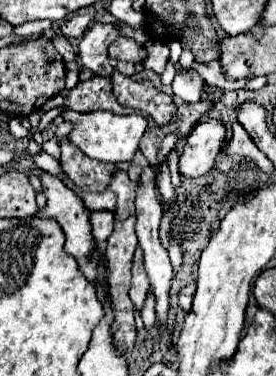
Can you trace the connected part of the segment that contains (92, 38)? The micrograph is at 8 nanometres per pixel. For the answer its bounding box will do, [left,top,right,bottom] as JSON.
[78,24,118,76]

